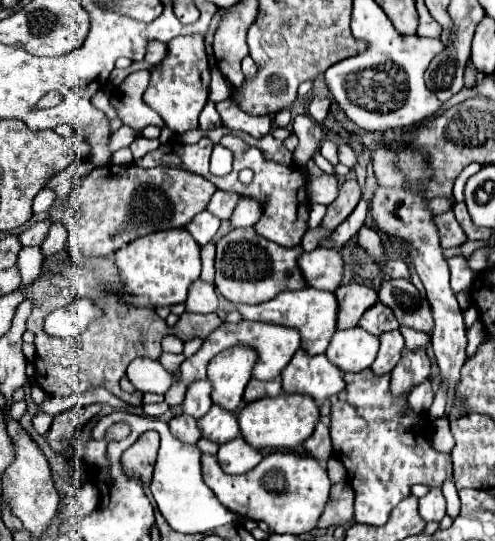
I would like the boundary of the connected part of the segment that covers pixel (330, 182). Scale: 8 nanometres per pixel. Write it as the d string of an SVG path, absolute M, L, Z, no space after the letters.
M310 176L308 178L308 200L314 204L330 205L337 197L339 183L336 176Z

